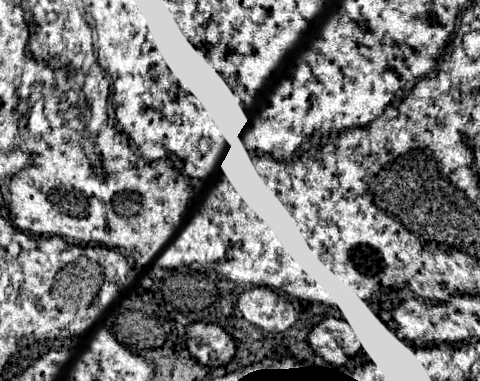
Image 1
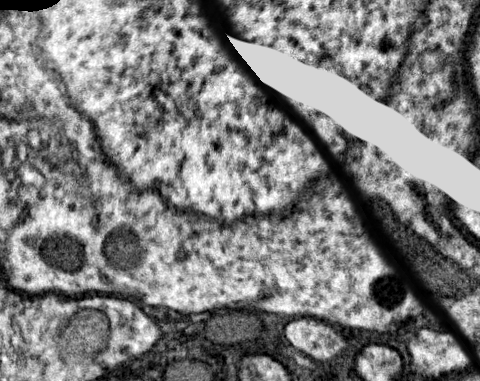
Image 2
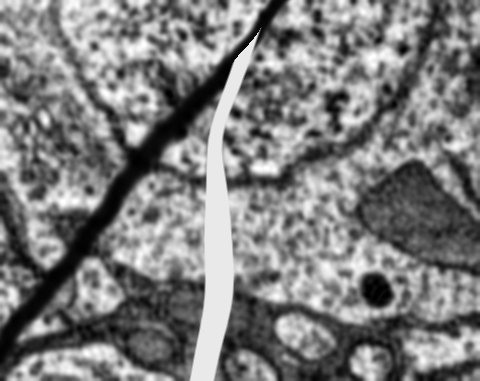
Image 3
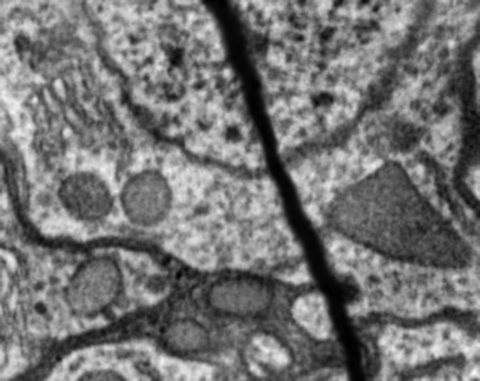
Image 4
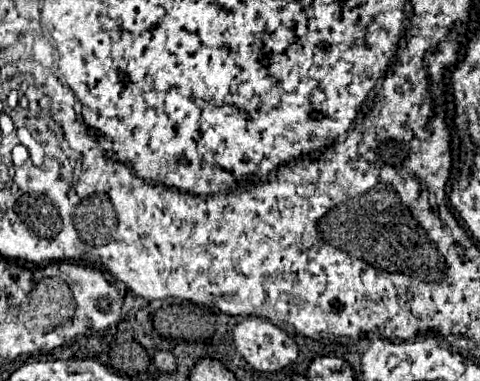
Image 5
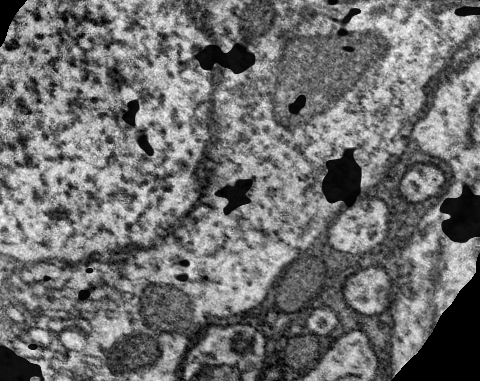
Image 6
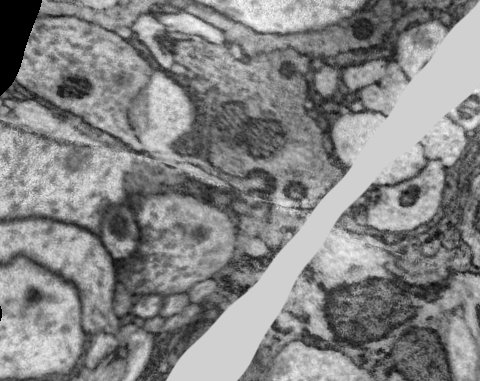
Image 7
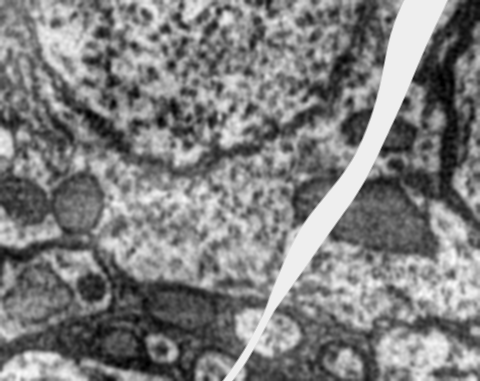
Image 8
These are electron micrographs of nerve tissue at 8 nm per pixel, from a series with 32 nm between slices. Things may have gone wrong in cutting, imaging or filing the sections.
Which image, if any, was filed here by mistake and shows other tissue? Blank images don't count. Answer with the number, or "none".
7

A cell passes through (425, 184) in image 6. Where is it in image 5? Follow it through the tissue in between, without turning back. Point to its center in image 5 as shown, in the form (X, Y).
(333, 376)

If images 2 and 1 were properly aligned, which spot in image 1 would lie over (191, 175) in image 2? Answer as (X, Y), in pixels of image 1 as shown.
(210, 152)

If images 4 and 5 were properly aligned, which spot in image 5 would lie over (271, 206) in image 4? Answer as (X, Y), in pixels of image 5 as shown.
(214, 234)

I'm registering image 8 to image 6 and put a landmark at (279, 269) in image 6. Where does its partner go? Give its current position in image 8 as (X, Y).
(177, 280)

